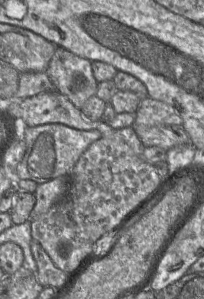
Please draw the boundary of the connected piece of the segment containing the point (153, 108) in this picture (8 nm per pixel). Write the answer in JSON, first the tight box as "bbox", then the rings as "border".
{"bbox":[134,96,183,126],"border":[[[149,96],[142,97],[134,122],[138,126],[182,125],[182,123],[183,119],[176,108]]]}

